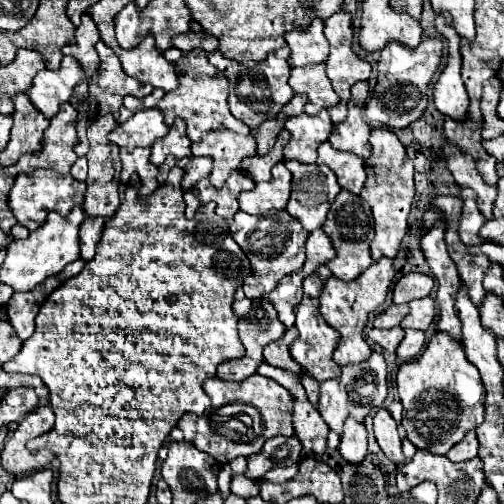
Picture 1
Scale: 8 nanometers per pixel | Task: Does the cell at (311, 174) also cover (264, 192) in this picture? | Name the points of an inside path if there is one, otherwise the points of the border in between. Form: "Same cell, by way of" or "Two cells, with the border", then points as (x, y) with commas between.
Two cells, with the border (285, 162), (285, 167), (287, 167), (287, 169), (291, 172), (292, 175), (292, 187), (289, 201)

